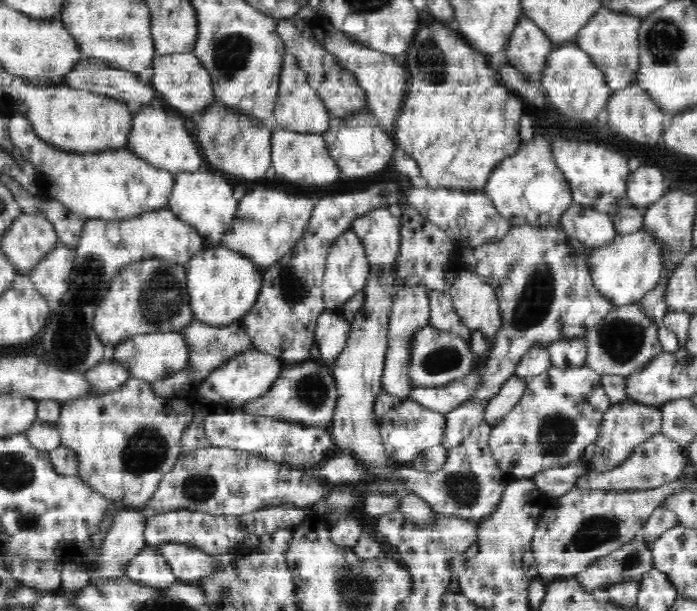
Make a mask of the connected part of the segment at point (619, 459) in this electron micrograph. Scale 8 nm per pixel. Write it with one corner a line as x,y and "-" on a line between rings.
632,400
610,405
601,423
601,431
595,442
595,455
590,461
590,467
600,473
624,463
638,446
661,433
663,428
662,411
659,408

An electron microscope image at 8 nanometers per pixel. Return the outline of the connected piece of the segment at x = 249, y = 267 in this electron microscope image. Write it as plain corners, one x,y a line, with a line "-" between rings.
218,245
197,252
186,264
186,284
189,289
189,304
192,305
194,320
212,326
228,326
232,321
246,316
260,294
264,269
254,265
234,249

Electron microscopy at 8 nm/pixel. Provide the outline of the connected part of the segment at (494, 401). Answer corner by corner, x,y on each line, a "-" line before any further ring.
515,378
508,379
498,391
496,396
493,396
490,400
486,402
486,410
484,410
484,418
488,425
494,427
501,420
506,413
510,412
514,408
515,404
522,398
523,392
526,390
526,380

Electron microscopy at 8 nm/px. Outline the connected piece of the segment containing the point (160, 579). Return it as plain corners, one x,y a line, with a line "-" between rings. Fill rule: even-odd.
146,544
128,564
125,577
142,585
166,588
177,576
160,551
160,545

